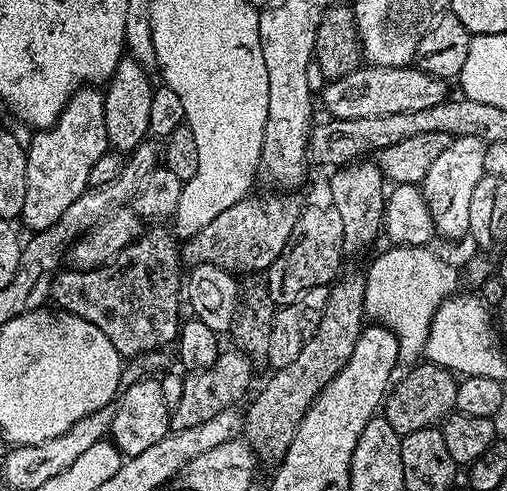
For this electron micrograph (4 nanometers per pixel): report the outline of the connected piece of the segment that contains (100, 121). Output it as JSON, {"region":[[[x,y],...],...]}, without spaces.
{"region":[[[89,85],[81,87],[75,91],[68,99],[68,104],[62,109],[62,113],[58,117],[58,121],[52,127],[46,127],[35,132],[36,135],[32,139],[32,144],[27,144],[28,164],[26,165],[26,205],[22,205],[22,213],[20,219],[29,227],[29,232],[45,231],[50,229],[50,225],[54,225],[58,221],[58,217],[62,217],[62,213],[66,213],[66,209],[70,209],[70,205],[74,205],[74,201],[78,201],[78,197],[82,197],[82,193],[88,190],[88,182],[90,181],[90,169],[94,169],[94,164],[98,162],[98,157],[109,154],[110,148],[108,138],[106,137],[106,109],[104,108],[104,92],[95,86]]]}

